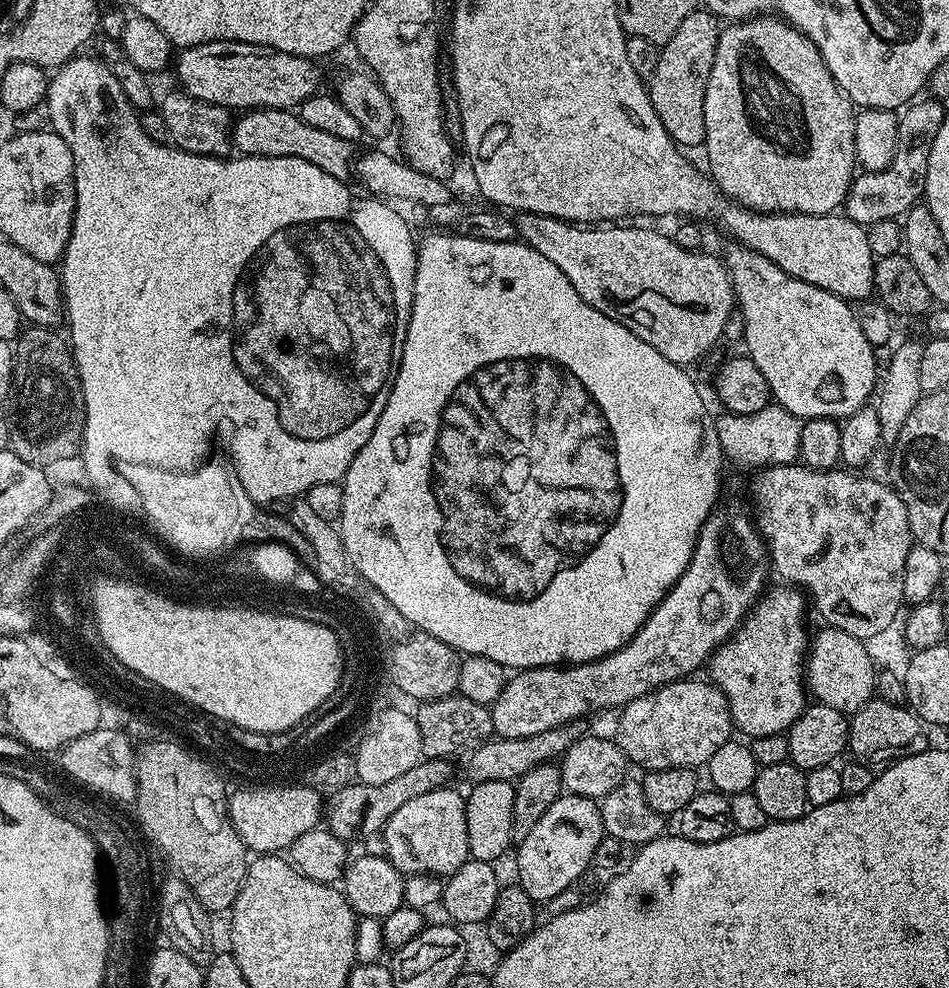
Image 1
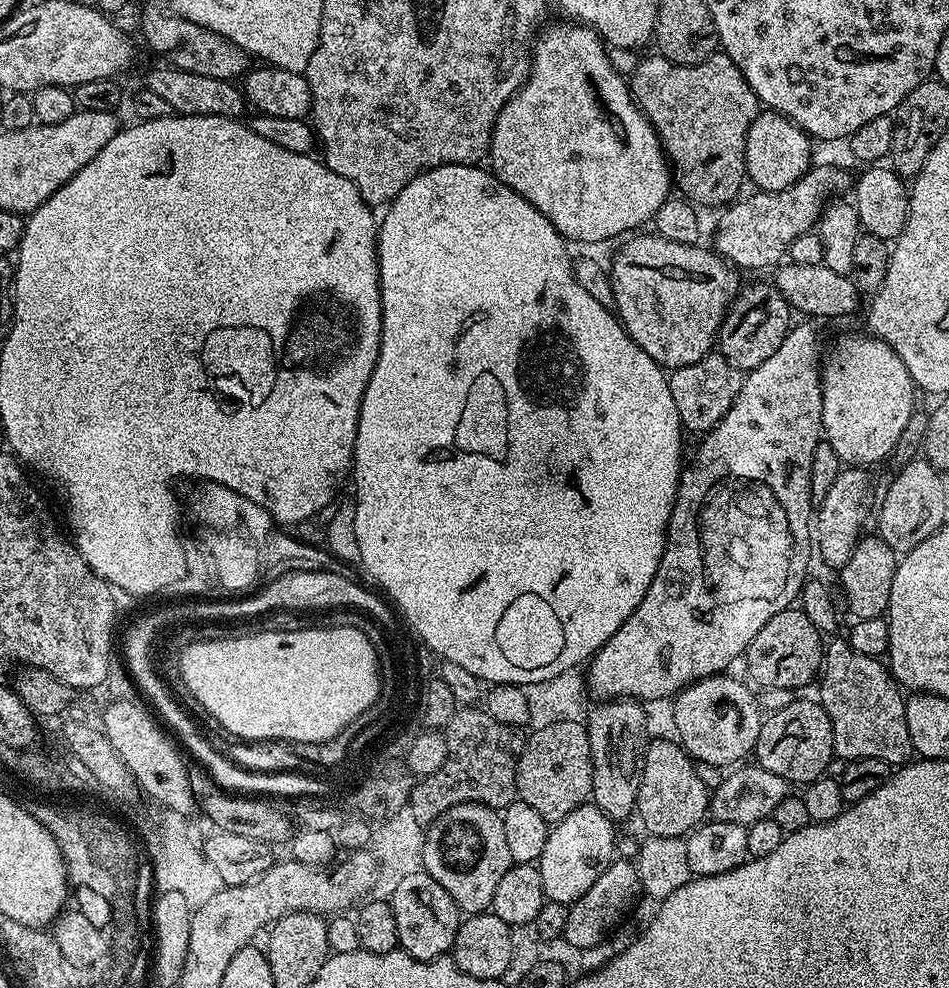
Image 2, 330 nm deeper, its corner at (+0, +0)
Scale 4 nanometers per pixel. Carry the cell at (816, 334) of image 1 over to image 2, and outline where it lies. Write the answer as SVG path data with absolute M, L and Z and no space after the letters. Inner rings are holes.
M863 335L838 337L836 345L827 349L820 369L822 436L848 466L887 461L917 407L917 393L902 358L886 342Z

